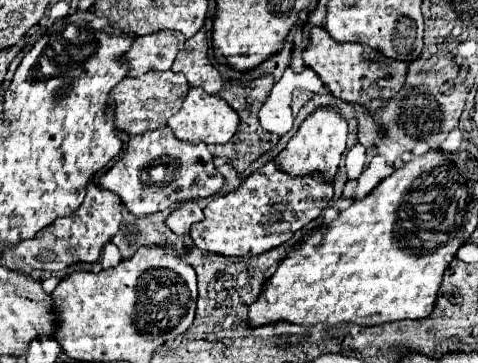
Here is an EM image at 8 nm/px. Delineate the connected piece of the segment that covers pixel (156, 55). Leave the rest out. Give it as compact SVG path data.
M161 30L135 38L131 48L123 54L129 64L127 76L141 76L149 70L171 70L171 64L185 44L185 36L173 30Z

